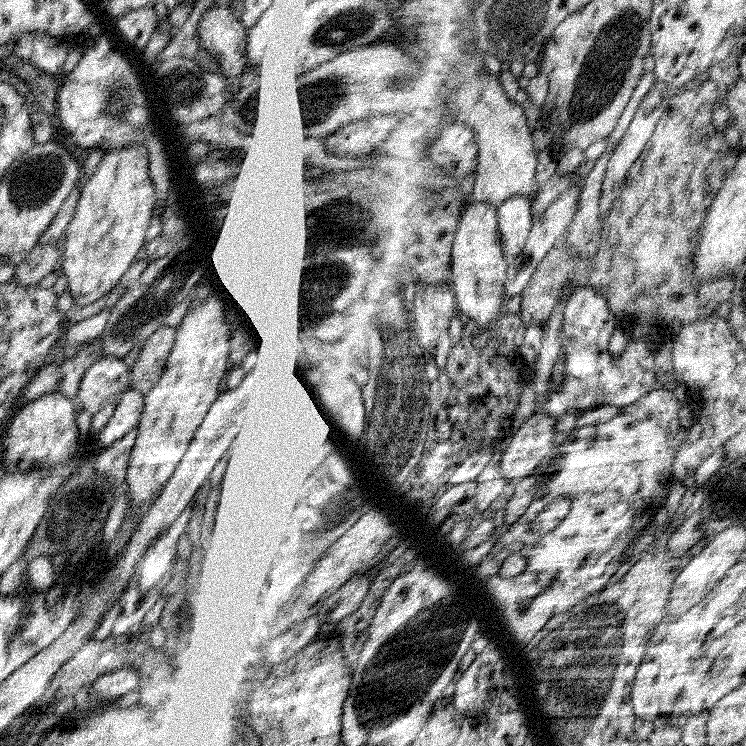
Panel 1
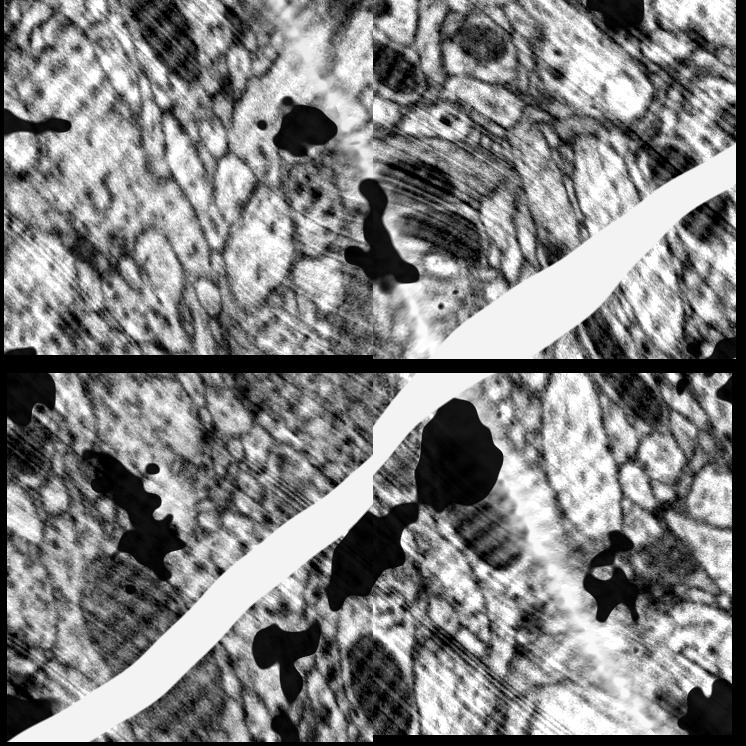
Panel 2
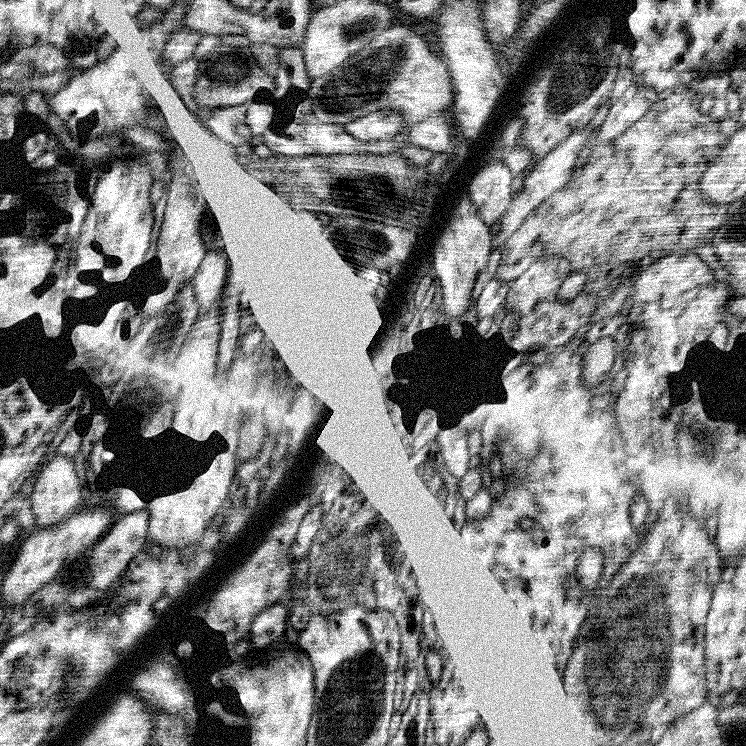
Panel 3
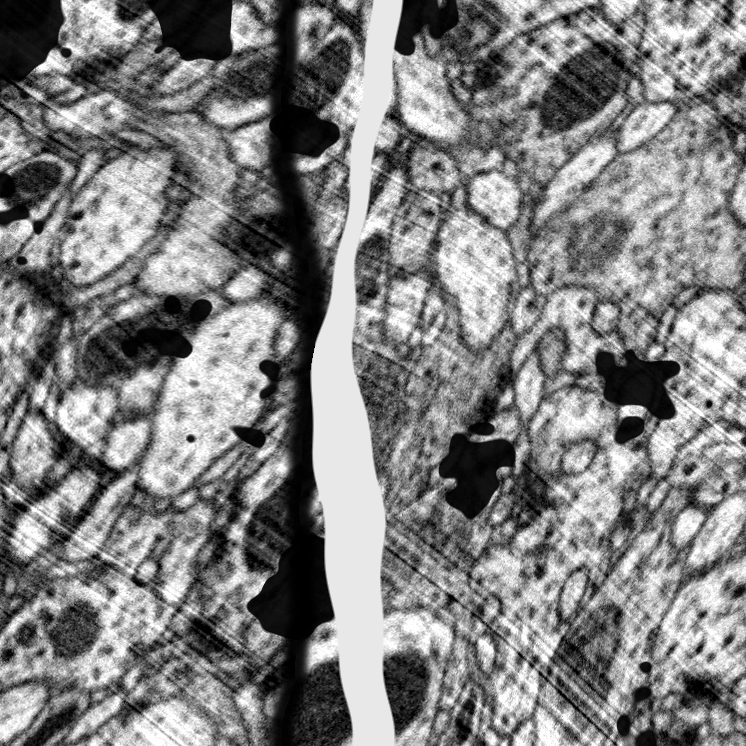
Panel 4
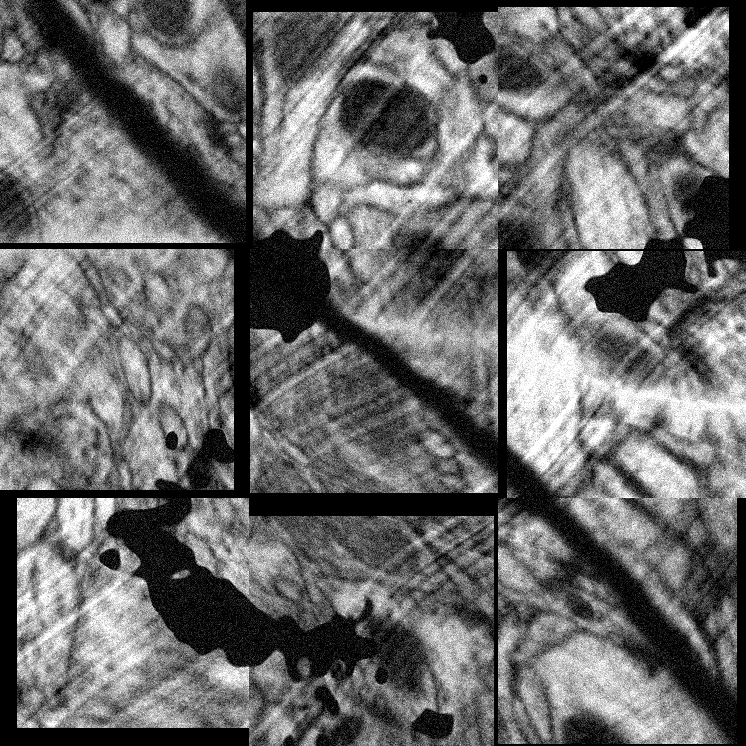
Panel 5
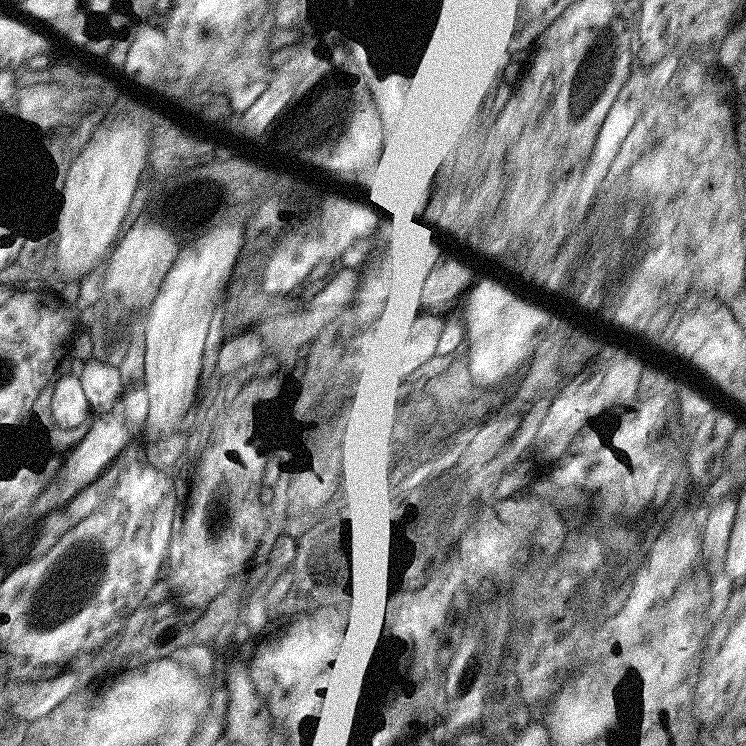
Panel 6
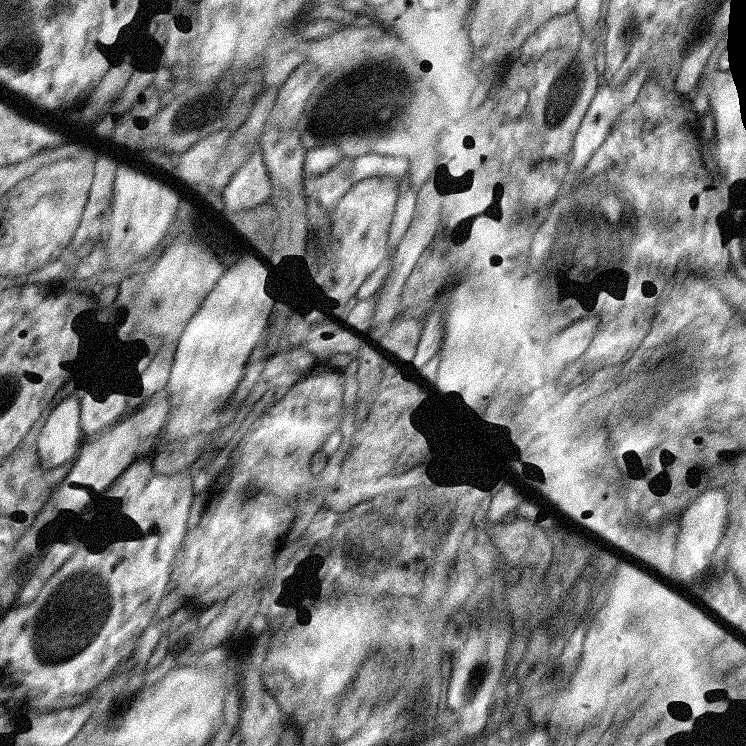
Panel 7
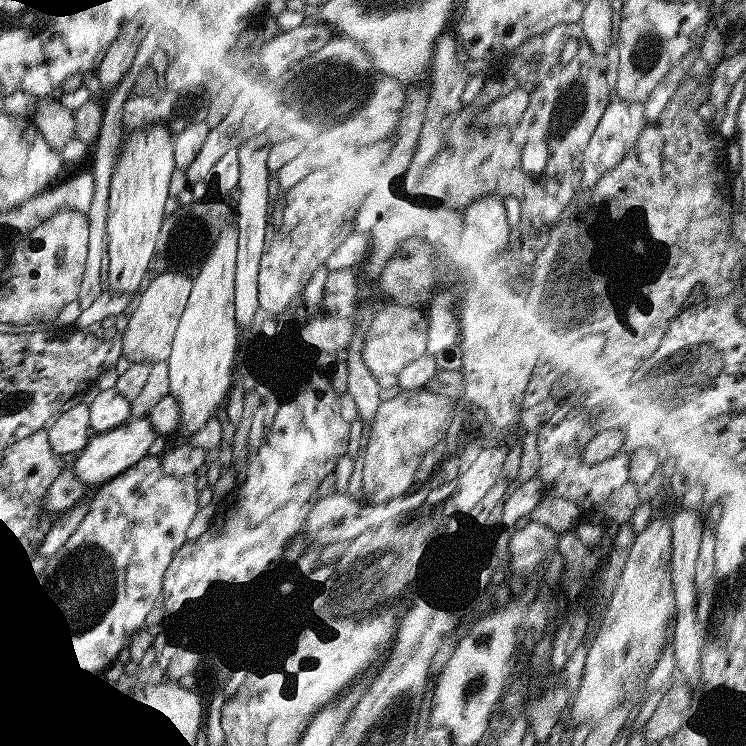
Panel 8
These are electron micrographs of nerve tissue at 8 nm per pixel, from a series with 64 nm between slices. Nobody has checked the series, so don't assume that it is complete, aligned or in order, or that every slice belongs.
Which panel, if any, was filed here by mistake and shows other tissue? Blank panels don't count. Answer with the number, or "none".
none

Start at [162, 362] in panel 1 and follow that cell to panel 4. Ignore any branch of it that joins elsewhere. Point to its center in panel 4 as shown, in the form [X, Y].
[136, 396]

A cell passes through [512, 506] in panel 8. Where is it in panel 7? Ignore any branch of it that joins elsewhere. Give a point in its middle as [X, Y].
[503, 505]

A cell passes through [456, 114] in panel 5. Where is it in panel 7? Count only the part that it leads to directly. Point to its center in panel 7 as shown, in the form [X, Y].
[283, 153]

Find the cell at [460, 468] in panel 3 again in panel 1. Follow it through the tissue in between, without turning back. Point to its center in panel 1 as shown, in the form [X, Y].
[492, 484]

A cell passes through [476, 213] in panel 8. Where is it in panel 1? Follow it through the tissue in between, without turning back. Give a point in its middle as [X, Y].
[515, 216]

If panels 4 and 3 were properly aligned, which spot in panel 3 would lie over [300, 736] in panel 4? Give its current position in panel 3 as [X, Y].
[336, 731]

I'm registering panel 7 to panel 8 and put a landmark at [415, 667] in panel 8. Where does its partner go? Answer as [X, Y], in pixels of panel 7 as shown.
[434, 644]

